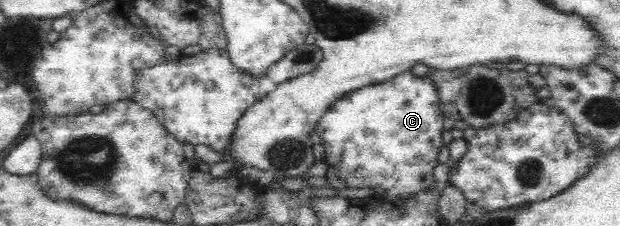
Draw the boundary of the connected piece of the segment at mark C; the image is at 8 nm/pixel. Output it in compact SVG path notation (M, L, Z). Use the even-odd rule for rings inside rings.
M411 71L399 74L389 81L365 86L351 91L346 98L341 98L329 107L315 125L320 144L325 150L326 170L320 180L315 181L320 186L329 187L339 192L341 187L349 190L372 190L373 194L387 201L393 198L413 198L419 192L427 192L436 188L437 181L433 175L435 166L439 164L439 153L446 145L442 135L444 114L440 102L429 78L415 77Z

